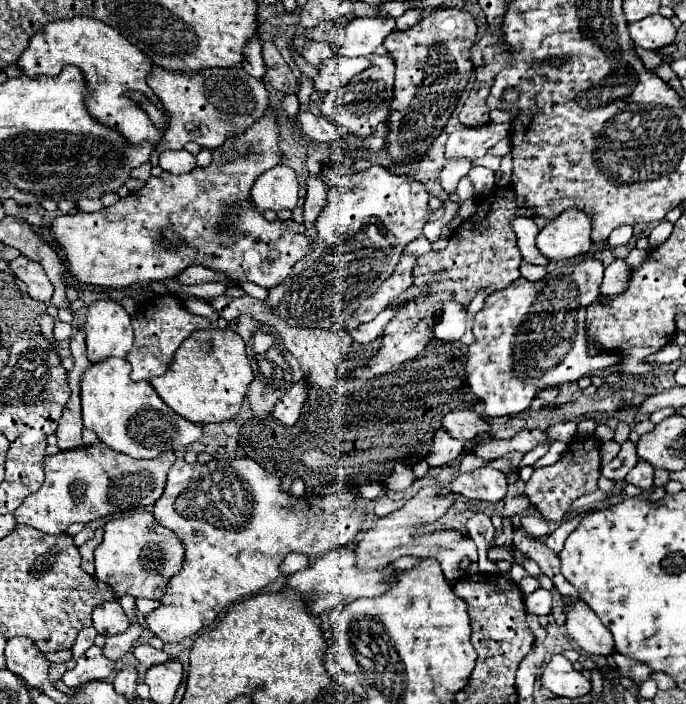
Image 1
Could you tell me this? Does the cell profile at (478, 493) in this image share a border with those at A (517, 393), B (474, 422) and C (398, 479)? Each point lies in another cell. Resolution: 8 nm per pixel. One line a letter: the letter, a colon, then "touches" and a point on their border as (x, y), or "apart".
A: apart
B: apart
C: apart

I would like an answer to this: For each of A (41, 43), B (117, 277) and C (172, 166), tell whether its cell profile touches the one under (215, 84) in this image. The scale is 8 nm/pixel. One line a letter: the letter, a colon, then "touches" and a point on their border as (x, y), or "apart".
A: touches (151, 88)
B: touches (253, 123)
C: touches (165, 150)

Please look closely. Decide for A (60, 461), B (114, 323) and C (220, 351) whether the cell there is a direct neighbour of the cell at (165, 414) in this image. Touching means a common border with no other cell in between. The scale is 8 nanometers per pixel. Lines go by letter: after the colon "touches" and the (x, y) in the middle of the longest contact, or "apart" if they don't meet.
A: touches (135, 457)
B: touches (109, 357)
C: touches (170, 407)

